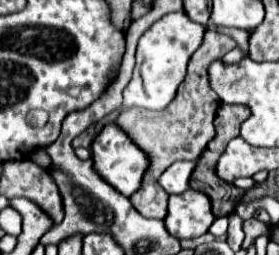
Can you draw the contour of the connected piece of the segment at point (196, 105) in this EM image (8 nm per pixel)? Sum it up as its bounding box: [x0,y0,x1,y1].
[114,28,234,218]

